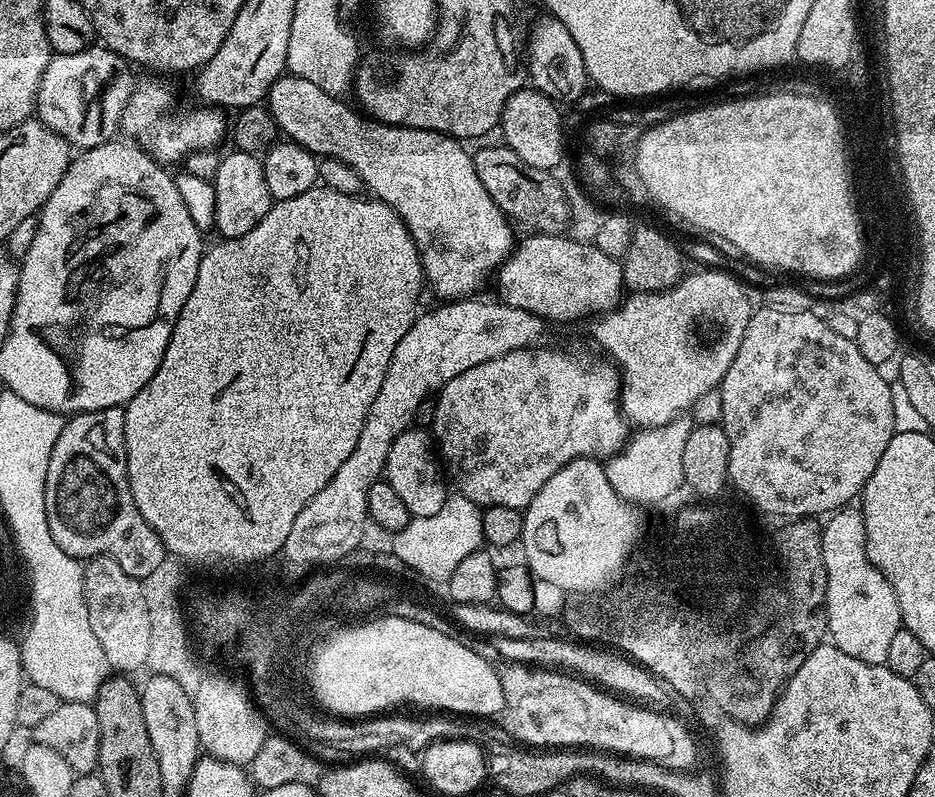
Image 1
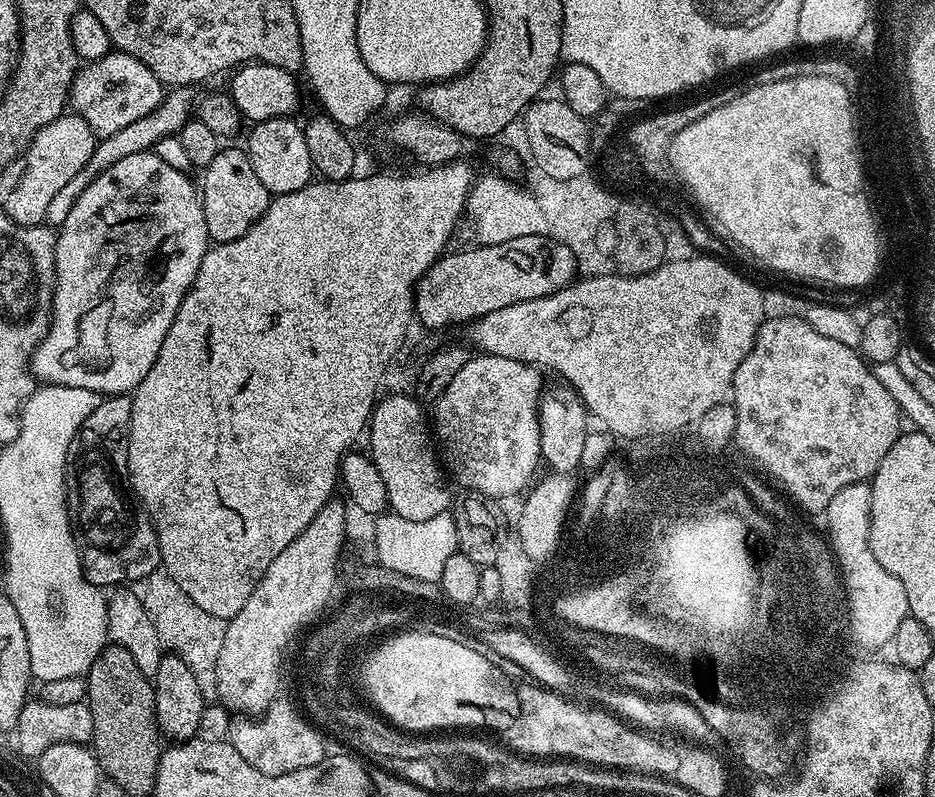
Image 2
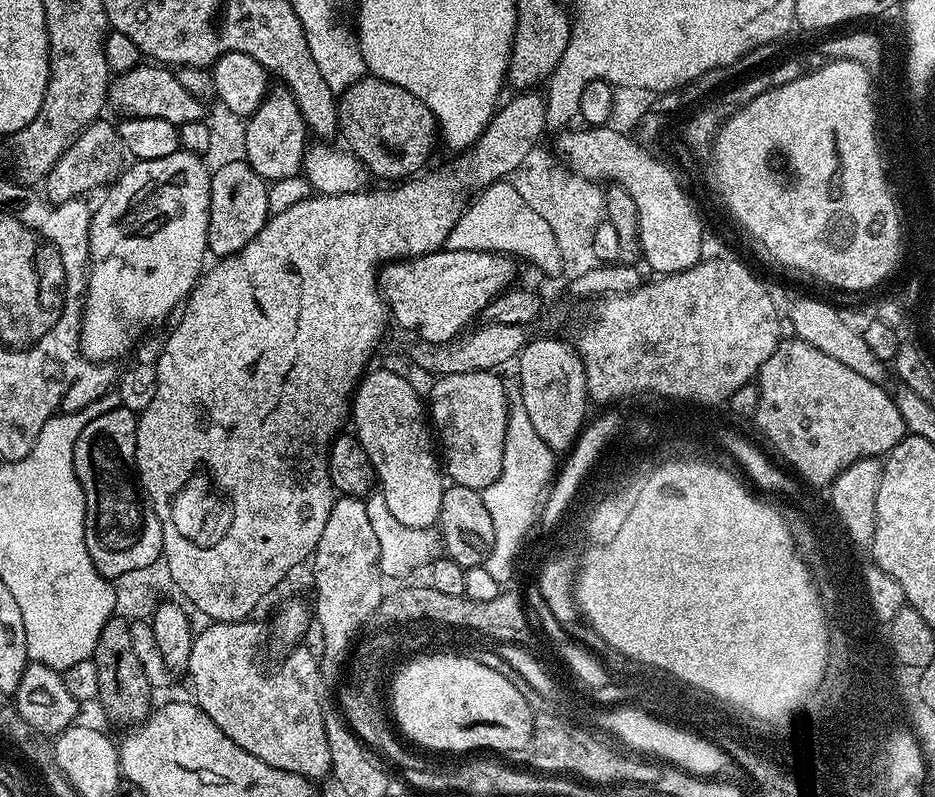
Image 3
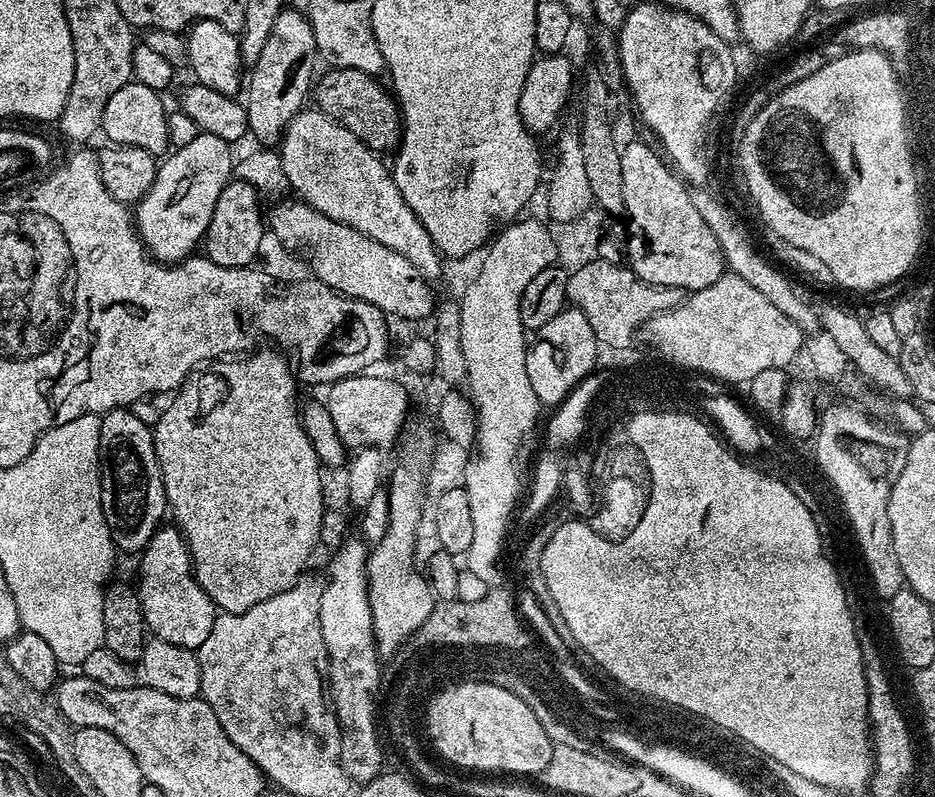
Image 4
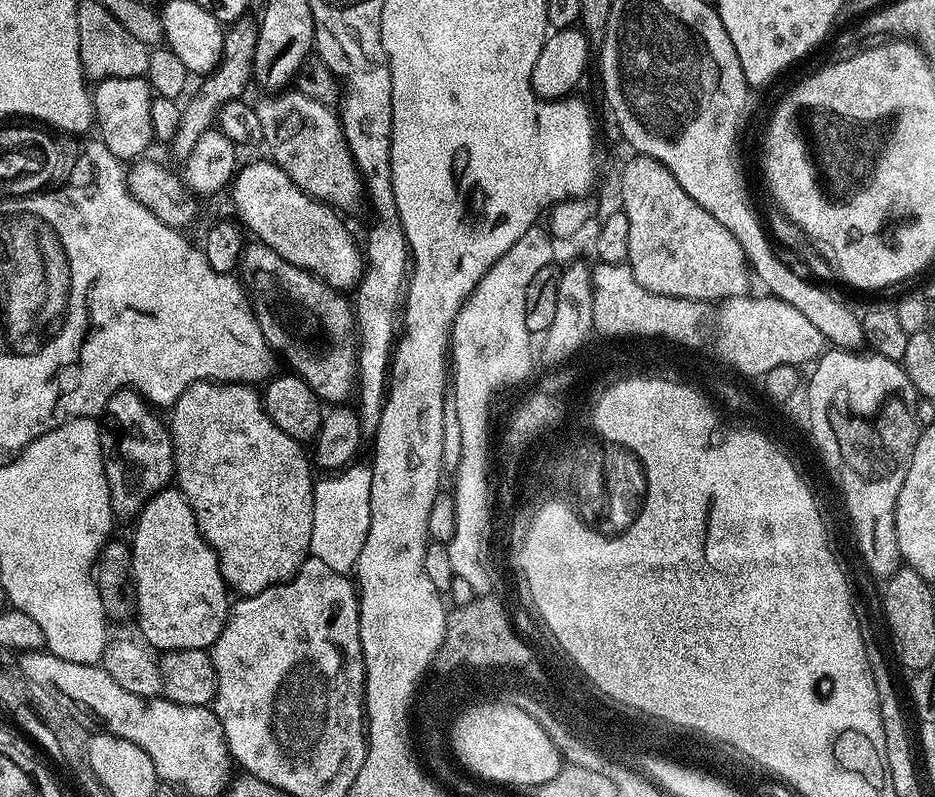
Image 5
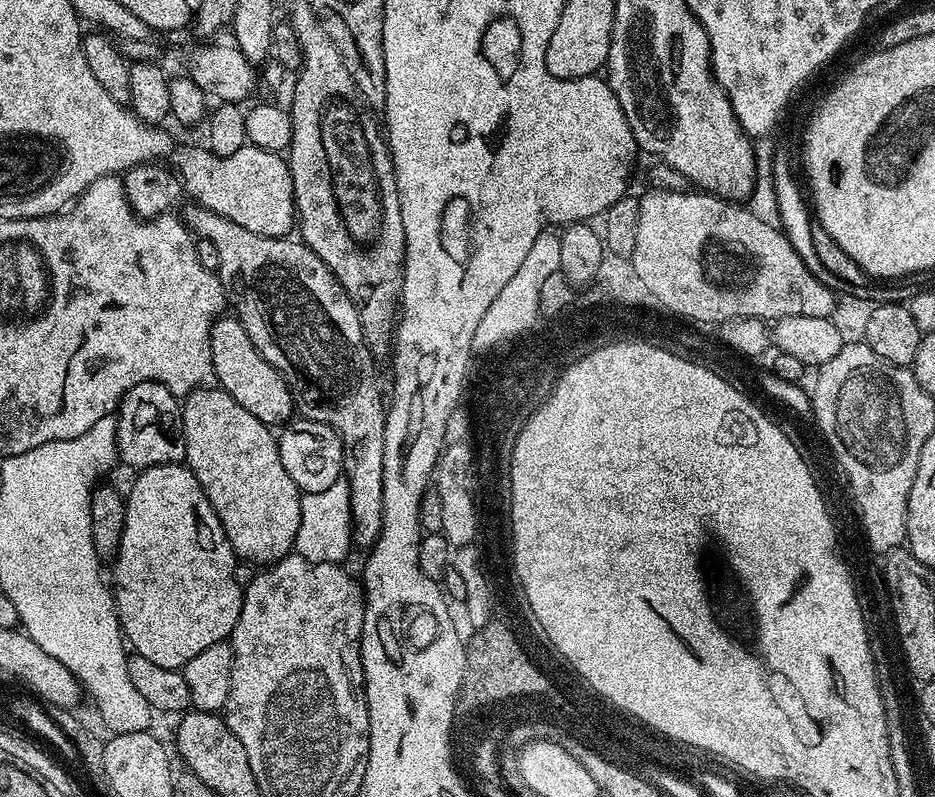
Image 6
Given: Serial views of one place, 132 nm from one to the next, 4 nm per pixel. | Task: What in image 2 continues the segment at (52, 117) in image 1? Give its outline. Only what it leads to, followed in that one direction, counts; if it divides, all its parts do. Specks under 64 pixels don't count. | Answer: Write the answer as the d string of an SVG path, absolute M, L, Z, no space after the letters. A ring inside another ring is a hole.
M110 51L102 58L85 63L72 80L70 108L82 117L95 132L103 138L130 126L138 118L146 118L166 95L165 85L138 58L125 52Z

